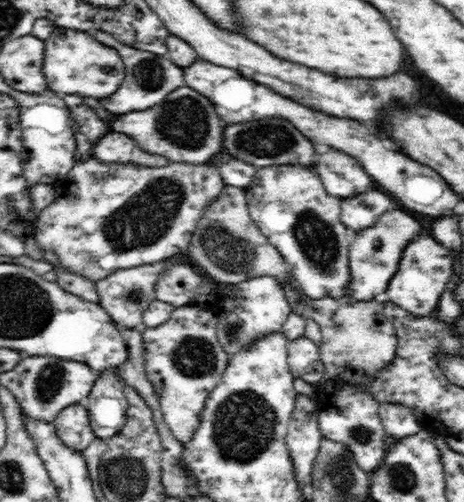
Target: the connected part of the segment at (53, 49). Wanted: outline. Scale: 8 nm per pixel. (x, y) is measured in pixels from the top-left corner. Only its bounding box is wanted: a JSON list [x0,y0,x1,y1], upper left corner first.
[44,27,125,101]

